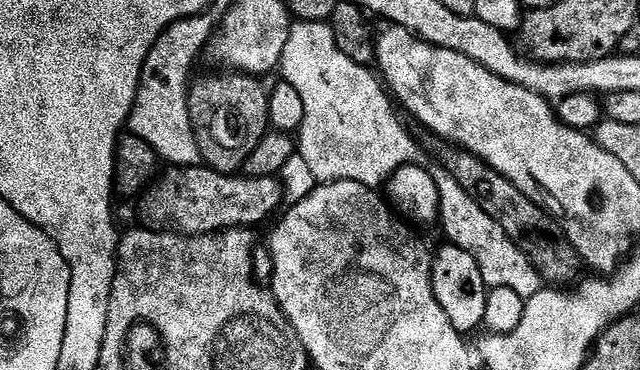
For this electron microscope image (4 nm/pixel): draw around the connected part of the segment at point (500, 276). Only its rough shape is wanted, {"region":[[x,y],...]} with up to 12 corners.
{"region":[[447,169],[445,240],[474,256],[490,289],[527,299],[543,279],[513,241]]}

